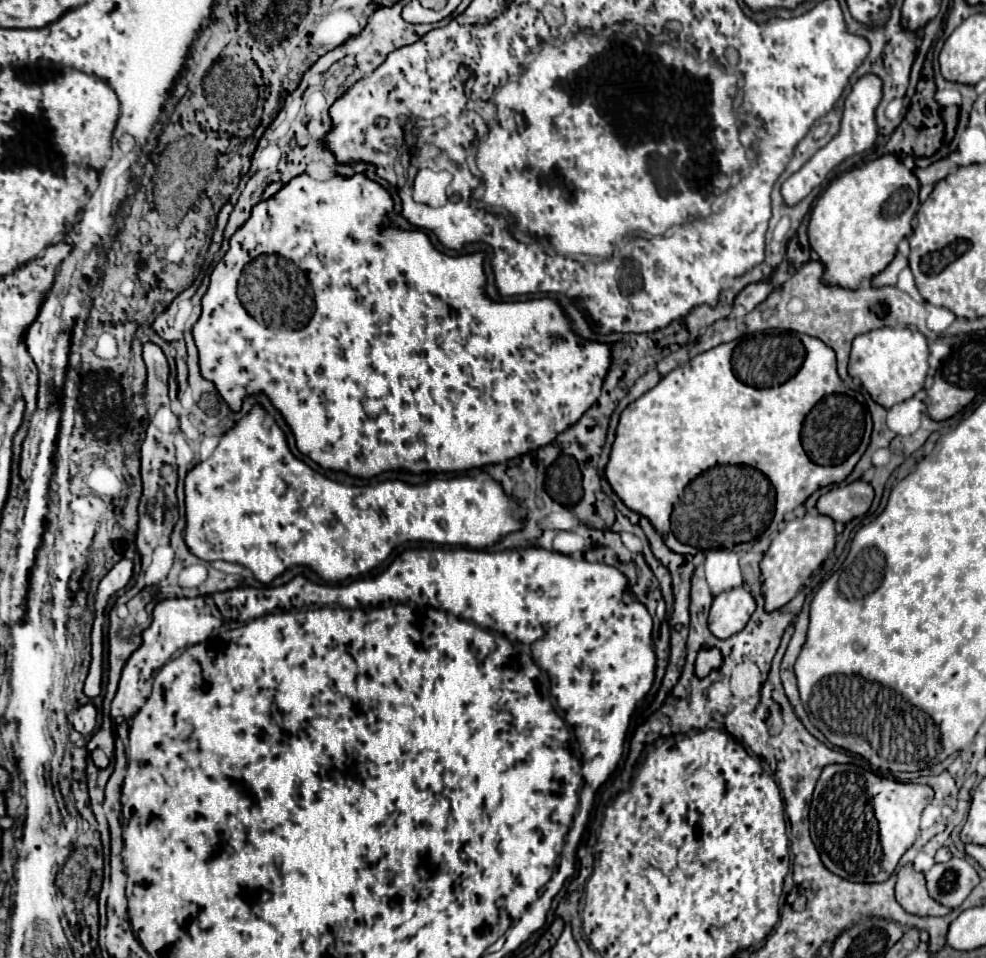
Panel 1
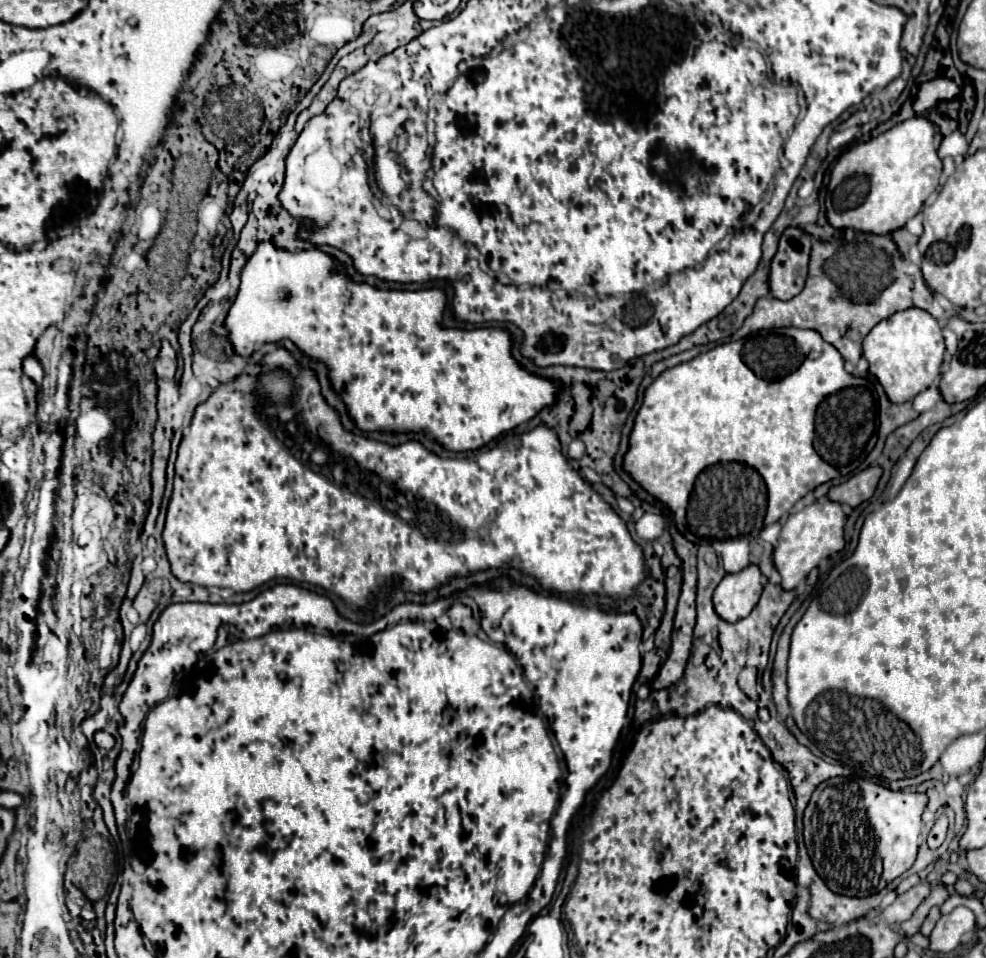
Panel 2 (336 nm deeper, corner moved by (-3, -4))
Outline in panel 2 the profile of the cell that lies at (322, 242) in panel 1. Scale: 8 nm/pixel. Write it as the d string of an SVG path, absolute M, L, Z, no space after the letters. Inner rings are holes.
M266 241L266 243L258 245L254 255L248 259L246 267L242 269L240 291L238 291L236 301L232 303L230 313L226 317L226 329L228 329L230 343L232 343L232 347L234 347L234 351L238 355L252 355L256 343L292 339L300 347L300 351L304 351L308 357L324 361L330 367L330 377L332 377L334 387L342 393L352 419L356 421L356 425L362 431L398 431L398 433L400 431L426 431L428 435L436 437L444 447L448 447L452 451L472 451L472 449L480 449L482 445L490 443L500 433L510 431L510 429L518 427L520 423L530 421L540 409L544 409L546 405L550 405L554 401L554 397L558 393L558 385L550 383L546 379L538 379L538 377L530 375L528 371L524 371L512 359L512 355L510 355L510 347L512 347L510 335L504 329L472 329L472 331L442 329L440 327L440 317L442 317L444 305L446 305L446 295L440 289L420 289L420 291L374 289L370 285L350 281L348 275L342 271L342 265L334 257L330 257L330 255L318 251L318 249L300 251L300 253L288 253L288 251L282 251L282 249L276 249L270 241Z

